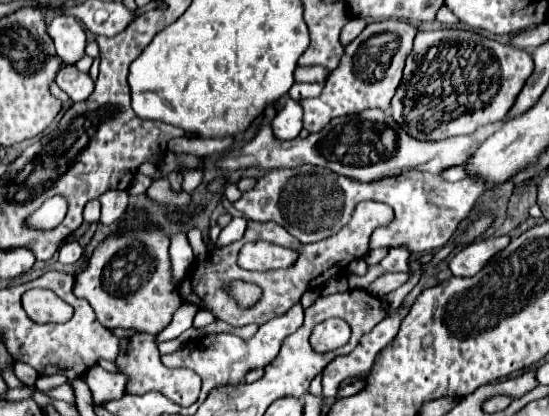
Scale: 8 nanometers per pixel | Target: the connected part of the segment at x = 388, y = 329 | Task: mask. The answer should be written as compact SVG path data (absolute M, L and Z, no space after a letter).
M404 306L398 312L394 312L392 316L386 316L378 326L374 326L372 332L362 336L360 344L350 354L334 358L324 368L324 376L322 376L324 392L322 394L326 398L334 398L340 384L346 378L366 378L370 374L378 352L394 340L394 336L398 334L400 322L408 314L408 310L410 310L410 306Z

